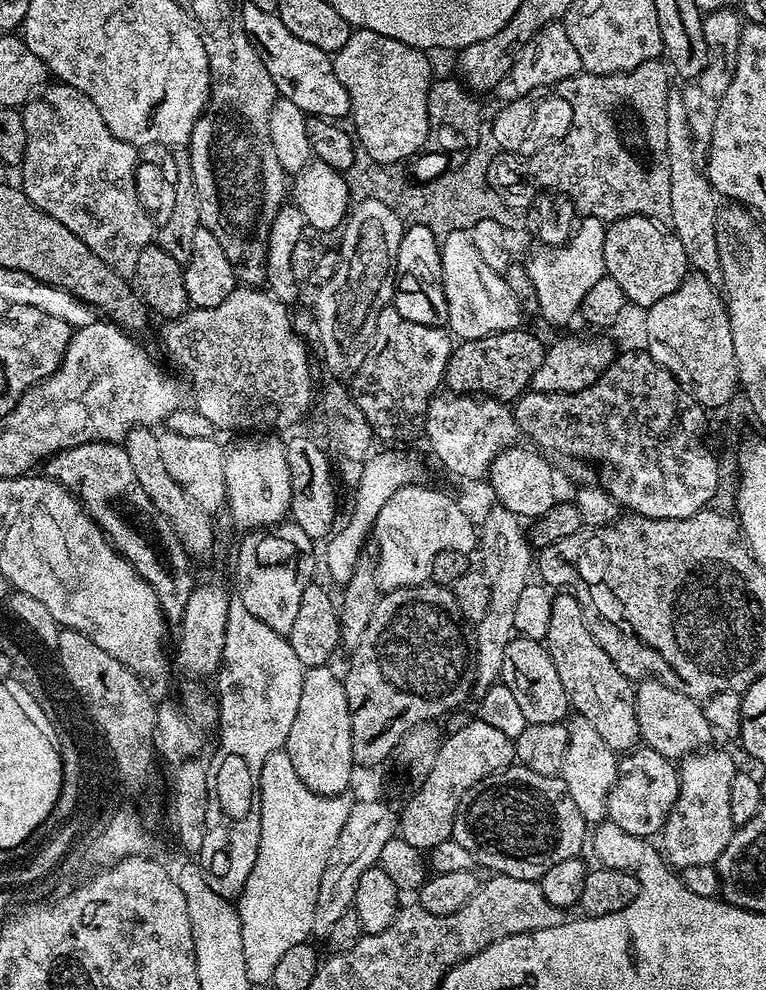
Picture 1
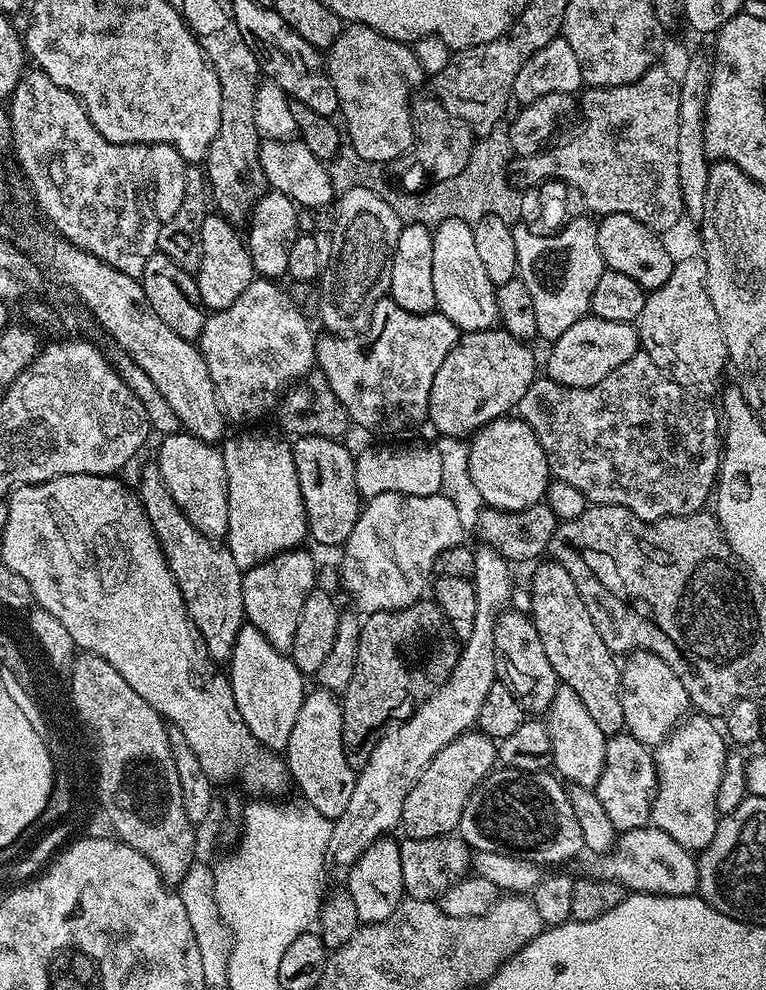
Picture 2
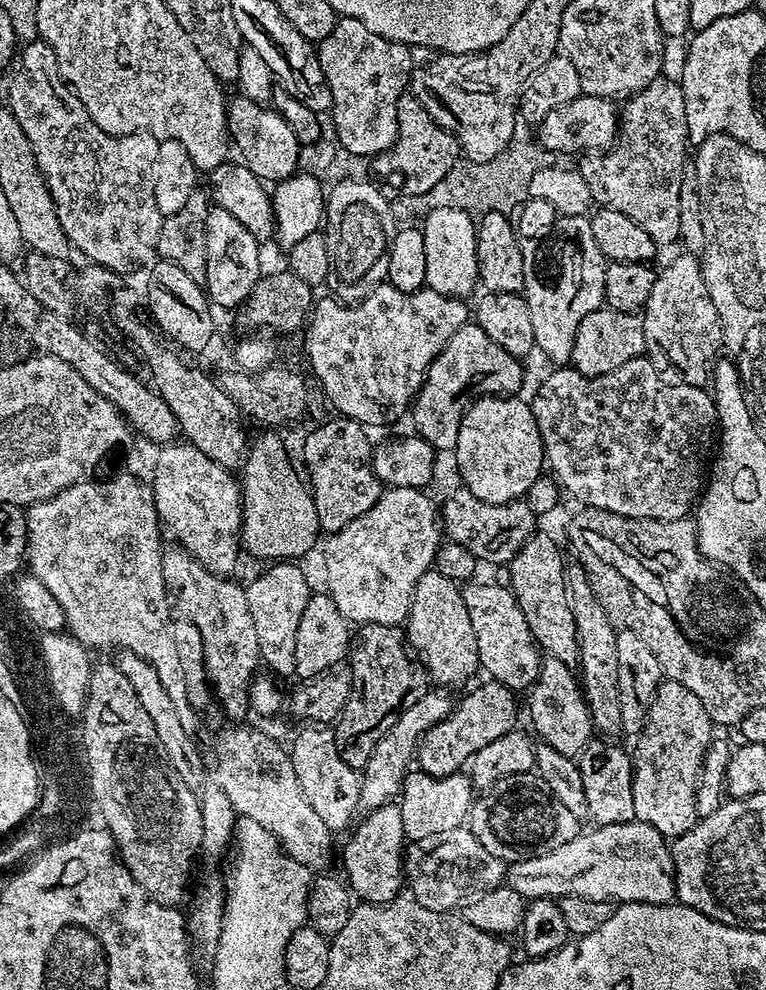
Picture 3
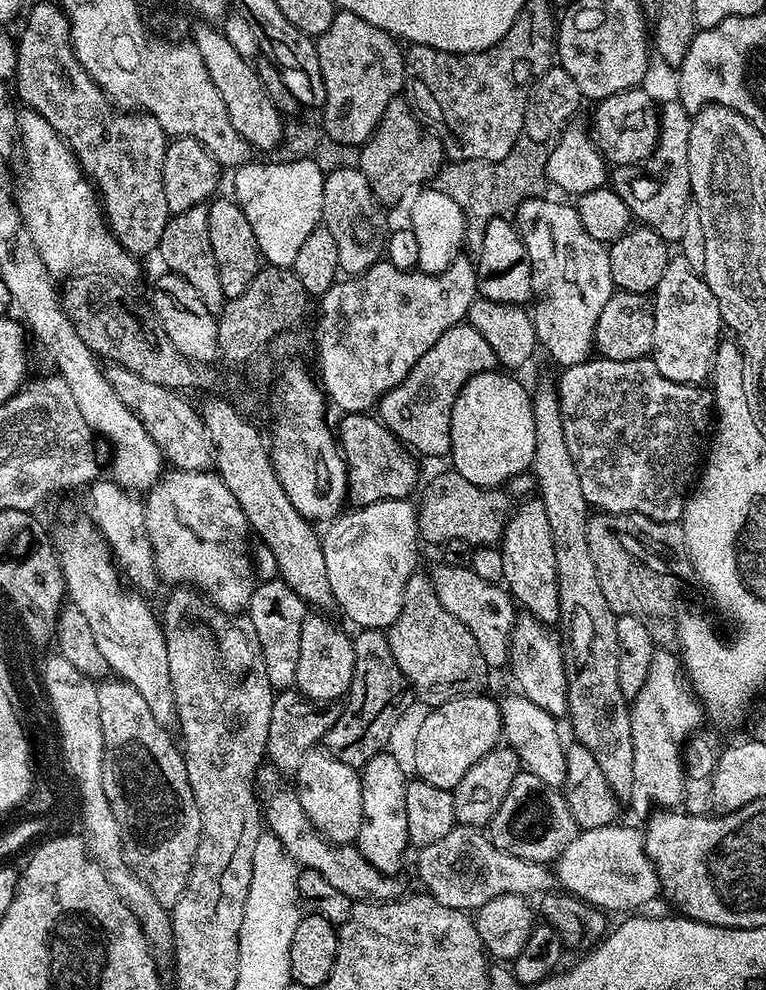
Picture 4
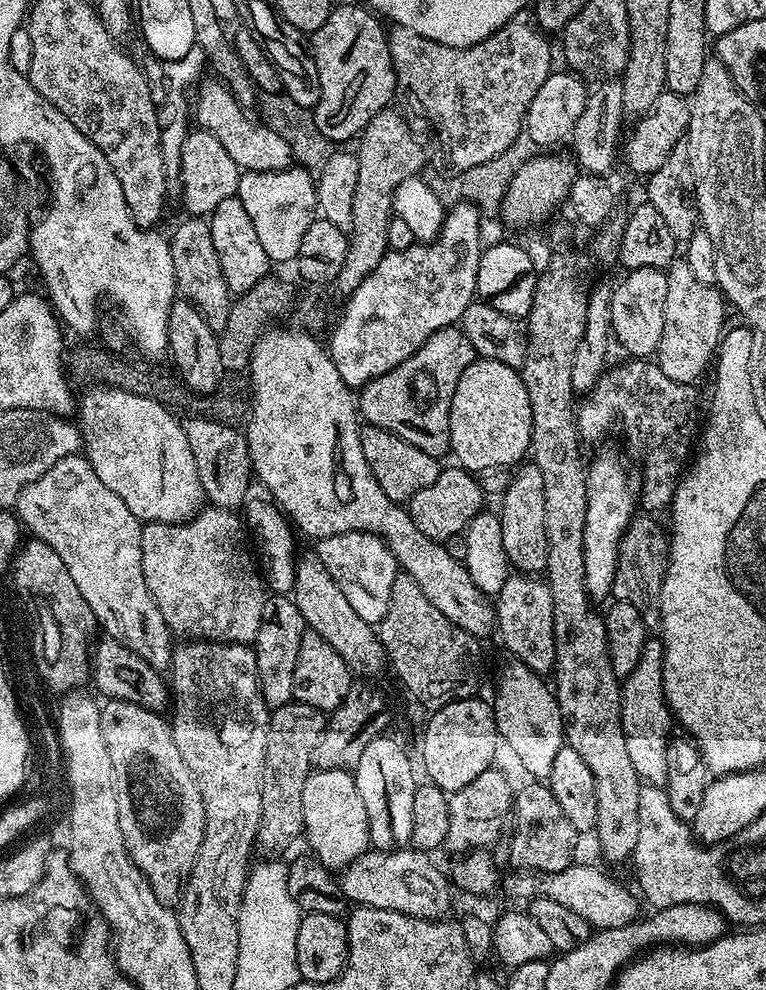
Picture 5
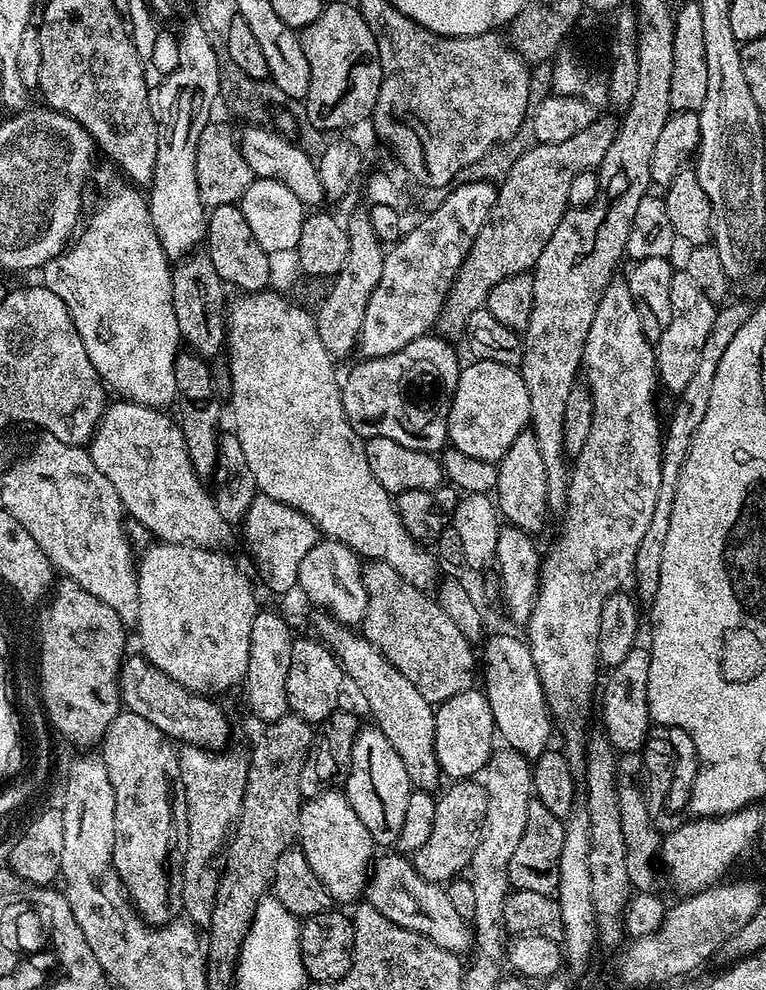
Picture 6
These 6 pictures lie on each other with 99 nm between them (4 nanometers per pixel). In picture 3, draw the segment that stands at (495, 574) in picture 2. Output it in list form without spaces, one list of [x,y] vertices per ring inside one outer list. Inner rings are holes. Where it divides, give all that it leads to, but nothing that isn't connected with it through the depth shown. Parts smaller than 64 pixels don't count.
[[[444,690],[425,692],[422,698],[418,698],[418,702],[414,702],[414,706],[404,709],[398,722],[394,722],[394,726],[390,726],[390,730],[381,738],[378,746],[374,746],[368,764],[362,770],[360,781],[360,808],[365,813],[381,808],[383,804],[393,803],[399,797],[400,787],[404,785],[404,778],[410,771],[410,765],[424,732],[445,720],[453,710],[454,700],[447,695],[451,696]]]

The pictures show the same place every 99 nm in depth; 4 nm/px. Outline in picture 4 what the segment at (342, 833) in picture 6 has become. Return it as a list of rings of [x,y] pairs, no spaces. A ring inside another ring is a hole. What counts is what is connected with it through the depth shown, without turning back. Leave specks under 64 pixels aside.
[[[320,746],[308,752],[306,758],[302,758],[302,766],[298,766],[294,777],[298,802],[302,802],[302,810],[306,810],[306,818],[310,818],[313,828],[332,844],[352,844],[362,826],[364,811],[360,778],[357,769],[346,766],[346,762],[338,762],[334,754]]]

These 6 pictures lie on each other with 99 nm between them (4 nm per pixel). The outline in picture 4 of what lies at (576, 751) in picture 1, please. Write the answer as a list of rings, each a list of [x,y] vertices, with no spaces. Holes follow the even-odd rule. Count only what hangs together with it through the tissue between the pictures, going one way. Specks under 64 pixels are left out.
[[[527,612],[521,613],[512,631],[512,646],[509,652],[509,667],[512,668],[517,688],[521,695],[529,698],[536,706],[555,718],[562,718],[568,712],[568,691],[563,643],[555,629],[549,628]]]

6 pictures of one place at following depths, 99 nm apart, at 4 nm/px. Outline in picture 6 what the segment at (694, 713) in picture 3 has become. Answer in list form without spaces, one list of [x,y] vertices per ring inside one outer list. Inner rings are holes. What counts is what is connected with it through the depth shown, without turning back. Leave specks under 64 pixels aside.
[[[642,644],[630,650],[625,661],[609,671],[609,678],[600,694],[602,698],[602,724],[605,739],[622,754],[639,753],[650,735],[652,726],[646,688],[649,686],[651,651]]]

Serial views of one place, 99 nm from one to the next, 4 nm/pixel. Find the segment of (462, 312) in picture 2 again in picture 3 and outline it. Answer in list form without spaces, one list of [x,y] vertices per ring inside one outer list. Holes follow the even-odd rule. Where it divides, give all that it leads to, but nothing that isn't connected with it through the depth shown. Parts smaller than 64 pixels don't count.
[[[435,208],[423,217],[422,231],[426,242],[425,285],[438,294],[468,298],[478,288],[480,275],[476,261],[476,224],[473,217],[462,210]]]

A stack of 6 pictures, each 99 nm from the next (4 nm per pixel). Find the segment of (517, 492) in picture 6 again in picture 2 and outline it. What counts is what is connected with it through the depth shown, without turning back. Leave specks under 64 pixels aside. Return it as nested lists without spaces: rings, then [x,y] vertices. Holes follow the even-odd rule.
[[[537,563],[533,567],[537,568],[532,572],[530,615],[533,626],[538,630],[538,638],[542,638],[542,650],[546,650],[546,659],[550,661],[550,666],[554,666],[557,681],[578,694],[594,718],[595,725],[605,736],[625,731],[620,701],[621,665],[606,642],[602,642],[598,626],[594,626],[594,618],[590,618],[590,610],[586,610],[586,602],[582,602],[578,586],[574,586],[574,578],[570,578],[570,574],[566,574],[560,564],[544,563]]]

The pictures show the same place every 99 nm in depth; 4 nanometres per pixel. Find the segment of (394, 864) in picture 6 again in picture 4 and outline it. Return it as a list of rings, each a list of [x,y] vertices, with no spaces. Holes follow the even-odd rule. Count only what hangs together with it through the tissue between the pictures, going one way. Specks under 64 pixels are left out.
[[[261,767],[258,773],[258,784],[262,789],[262,820],[273,832],[275,839],[288,851],[289,856],[300,868],[318,870],[322,878],[327,878],[337,890],[342,890],[346,898],[353,902],[383,902],[397,899],[400,892],[400,876],[379,872],[366,862],[359,848],[352,844],[332,844],[313,828],[310,818],[306,818],[306,810],[302,810],[302,802],[298,802],[295,791],[288,788],[281,780],[275,768]]]

